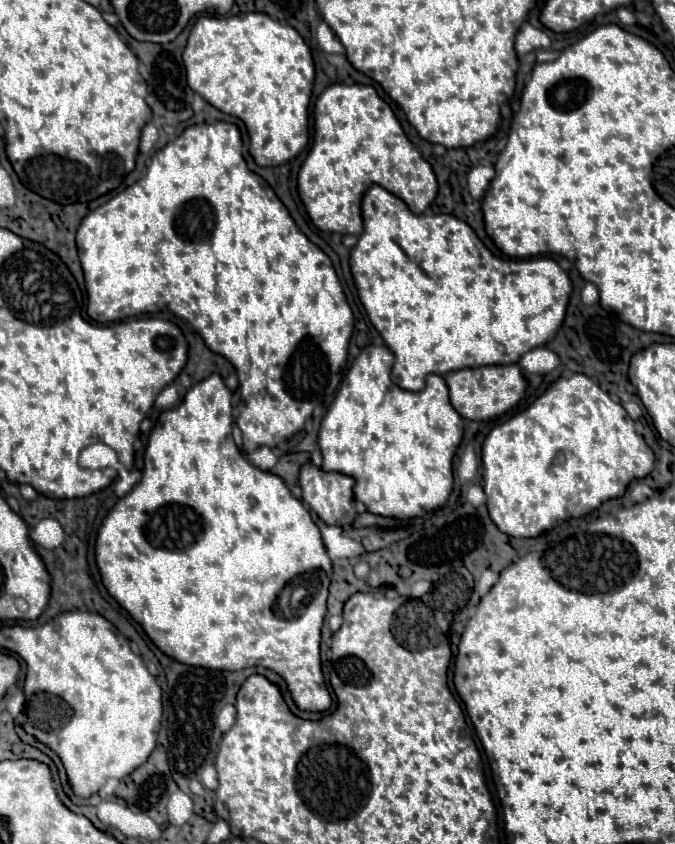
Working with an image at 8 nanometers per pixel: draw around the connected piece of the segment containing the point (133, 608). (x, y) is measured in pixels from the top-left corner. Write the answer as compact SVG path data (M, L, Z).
M213 374L205 378L203 382L195 384L183 398L183 402L167 412L163 412L149 436L149 444L145 450L145 468L143 478L139 484L123 496L115 508L109 512L109 516L103 520L99 534L97 534L97 546L95 546L95 558L101 572L101 580L109 594L143 626L147 636L171 658L201 666L209 670L241 670L249 666L265 666L277 674L281 674L287 680L287 686L291 690L291 696L295 704L301 710L311 712L323 712L331 708L331 694L327 690L323 672L321 672L321 626L327 612L327 596L329 596L329 584L331 584L331 558L325 550L319 526L313 522L309 510L305 508L303 500L295 498L283 478L271 472L263 472L257 466L253 466L243 452L235 446L233 440L233 414L231 414L231 392L225 386L223 378L219 374Z

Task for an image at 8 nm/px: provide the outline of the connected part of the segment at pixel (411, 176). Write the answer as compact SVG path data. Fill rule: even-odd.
M333 84L315 102L315 136L311 152L299 170L299 196L319 230L359 236L363 232L361 200L371 184L379 184L399 196L415 214L423 214L437 194L437 178L431 164L409 142L395 112L377 94L377 90L367 84Z

